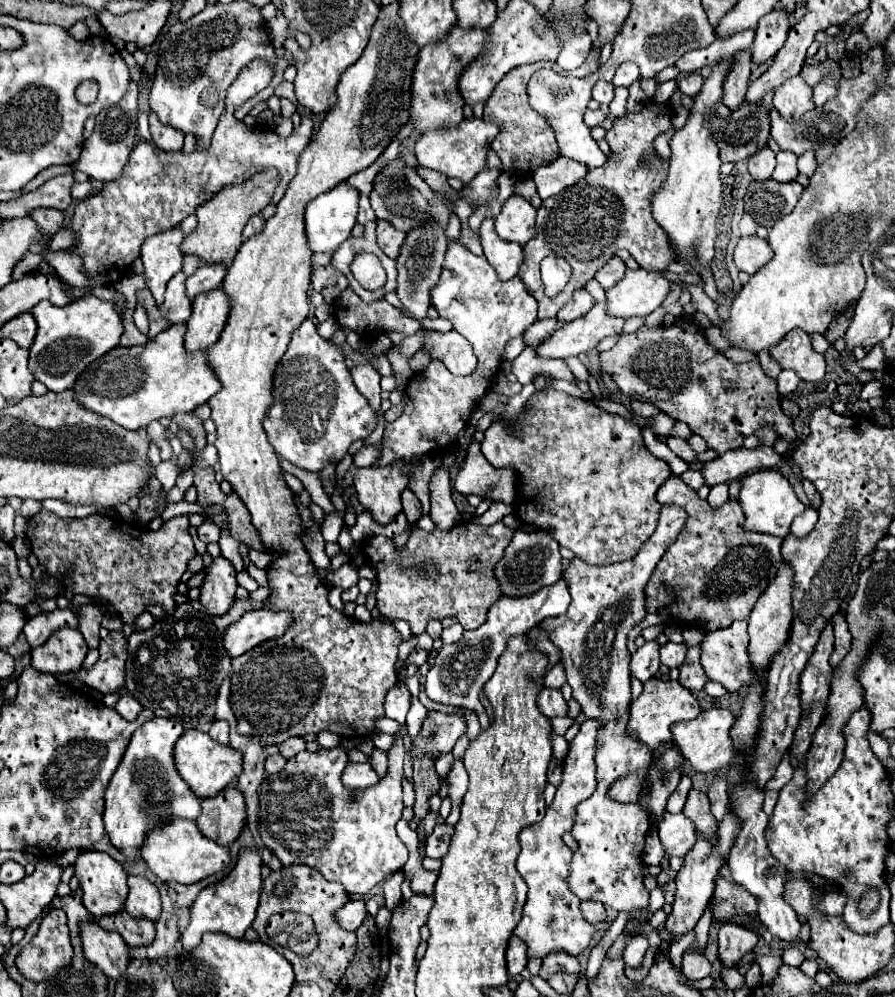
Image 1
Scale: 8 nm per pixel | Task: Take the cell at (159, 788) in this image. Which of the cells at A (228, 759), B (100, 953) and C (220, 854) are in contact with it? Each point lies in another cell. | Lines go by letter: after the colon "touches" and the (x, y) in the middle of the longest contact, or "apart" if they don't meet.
A: touches (177, 771)
B: apart
C: touches (162, 824)

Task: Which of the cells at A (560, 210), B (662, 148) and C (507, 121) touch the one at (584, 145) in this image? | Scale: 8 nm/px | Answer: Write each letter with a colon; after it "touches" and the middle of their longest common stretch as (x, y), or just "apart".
A: touches (599, 165)
B: apart
C: touches (539, 111)

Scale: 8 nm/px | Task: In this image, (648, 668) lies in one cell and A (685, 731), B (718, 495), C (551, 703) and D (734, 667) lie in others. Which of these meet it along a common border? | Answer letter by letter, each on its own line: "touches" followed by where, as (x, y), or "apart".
A: apart
B: apart
C: apart
D: apart

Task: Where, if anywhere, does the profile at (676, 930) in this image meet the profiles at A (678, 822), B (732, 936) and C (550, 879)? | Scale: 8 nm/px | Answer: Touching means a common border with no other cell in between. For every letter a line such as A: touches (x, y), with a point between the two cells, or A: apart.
A: touches (691, 847)
B: apart
C: apart

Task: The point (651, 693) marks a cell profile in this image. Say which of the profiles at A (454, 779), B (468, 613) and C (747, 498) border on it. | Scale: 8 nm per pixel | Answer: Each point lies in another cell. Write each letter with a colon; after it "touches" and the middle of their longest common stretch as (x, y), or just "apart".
A: apart
B: apart
C: apart

